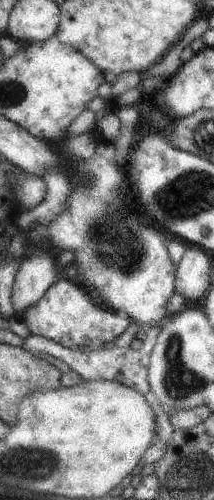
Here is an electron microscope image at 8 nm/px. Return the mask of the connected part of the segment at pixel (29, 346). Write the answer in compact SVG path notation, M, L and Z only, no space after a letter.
M151 324L145 327L145 340L142 341L141 348L133 350L130 347L112 347L112 348L98 348L95 350L80 351L75 349L68 349L52 340L43 338L39 335L28 335L22 339L21 348L34 355L43 352L51 358L61 360L63 364L67 364L69 370L78 374L83 381L94 381L97 379L105 379L106 381L117 381L124 384L142 395L148 391L147 380L147 365L151 349L153 348L156 336L160 331L160 324Z

